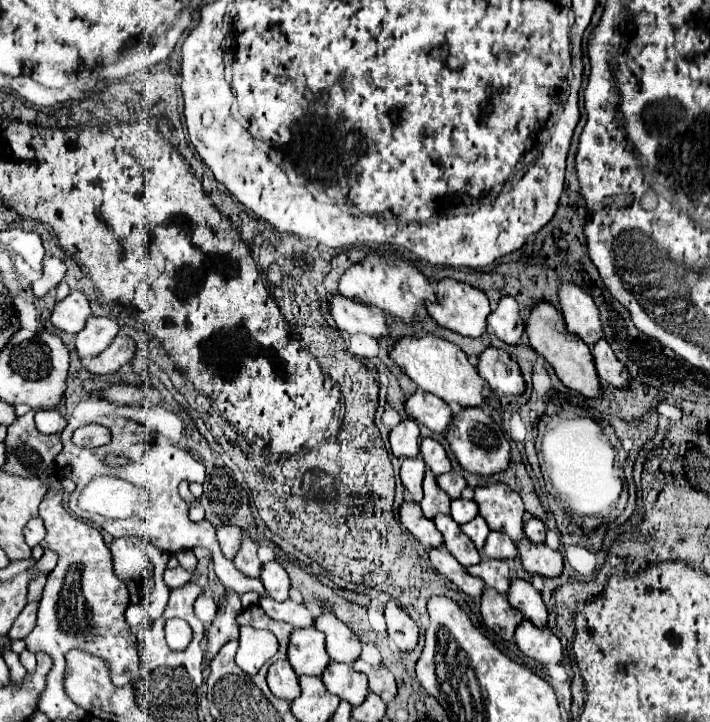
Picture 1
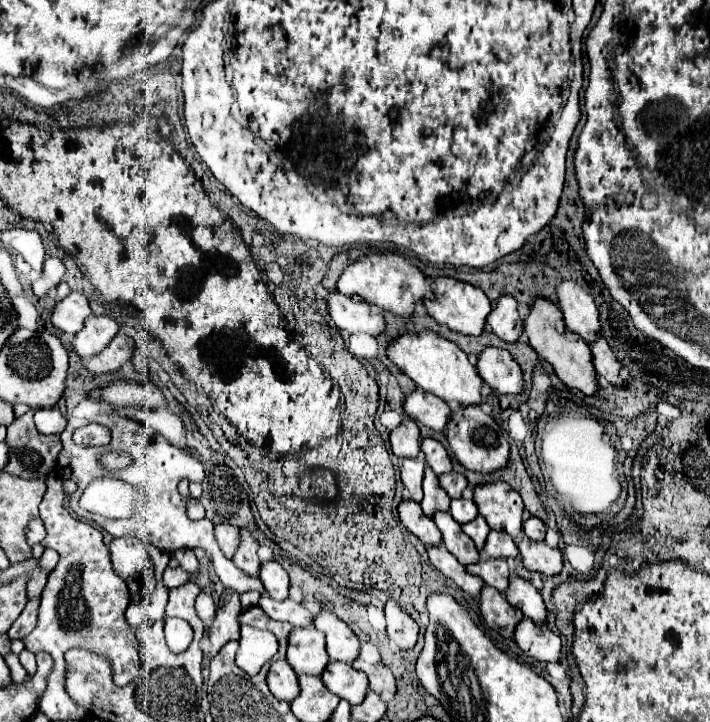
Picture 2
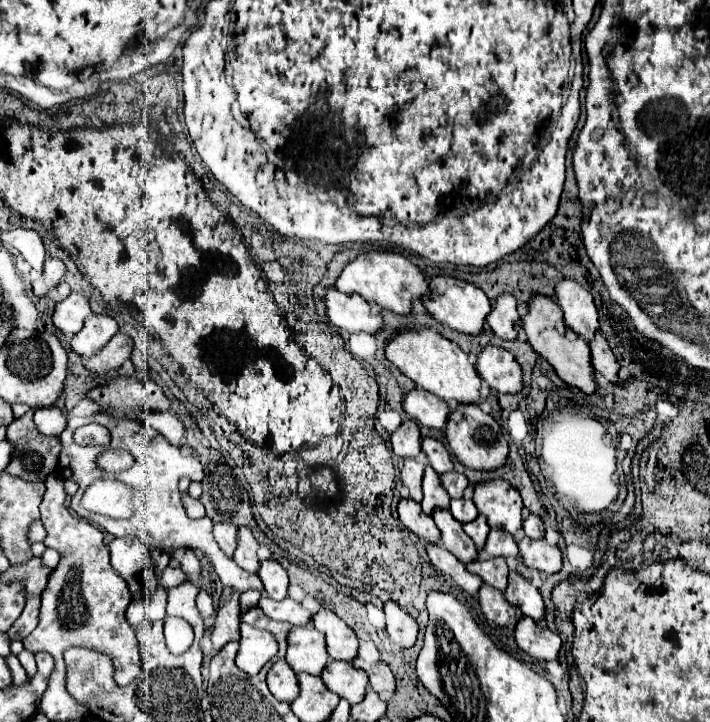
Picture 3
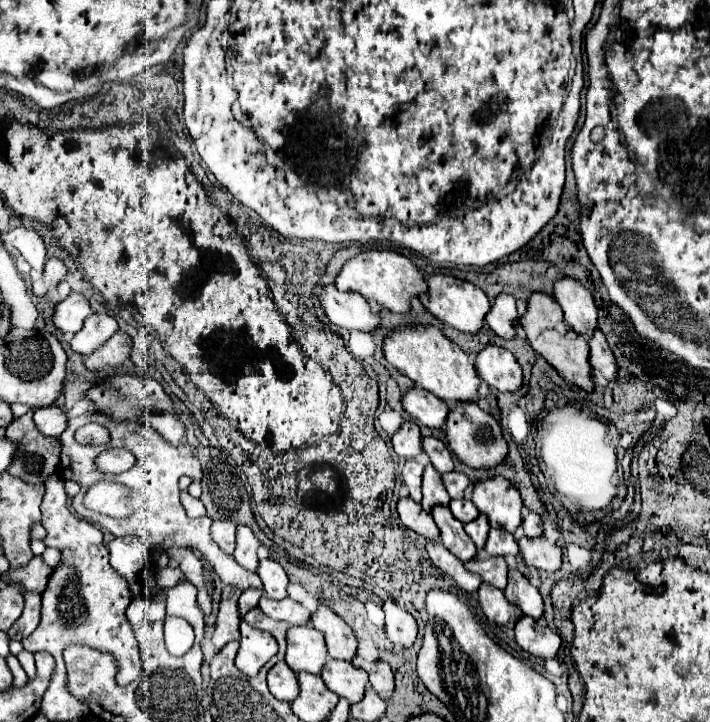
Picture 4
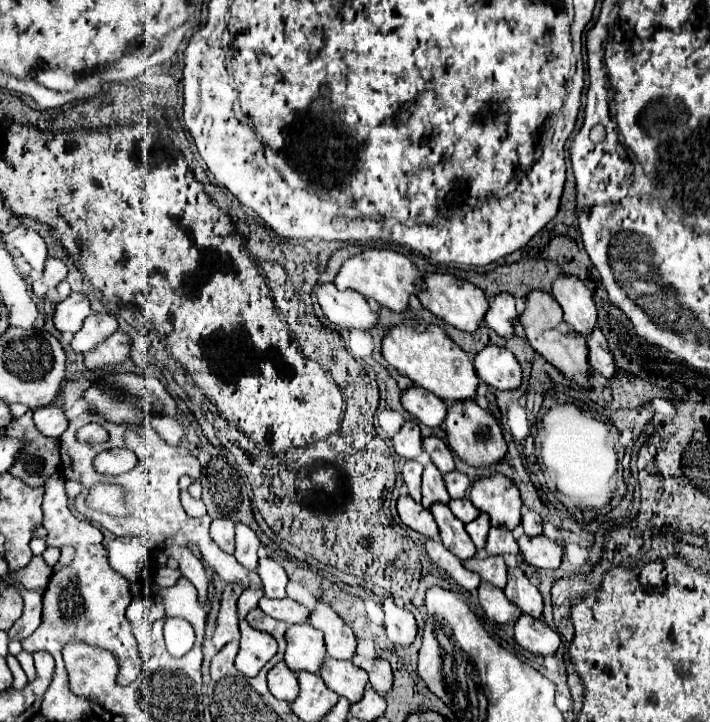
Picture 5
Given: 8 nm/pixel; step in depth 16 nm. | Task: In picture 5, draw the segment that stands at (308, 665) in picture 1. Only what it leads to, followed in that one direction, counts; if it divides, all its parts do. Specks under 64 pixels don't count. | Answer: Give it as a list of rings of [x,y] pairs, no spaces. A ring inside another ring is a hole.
[[[310,624],[290,626],[286,632],[286,664],[292,672],[312,672],[318,674],[324,660],[328,658],[324,636]]]

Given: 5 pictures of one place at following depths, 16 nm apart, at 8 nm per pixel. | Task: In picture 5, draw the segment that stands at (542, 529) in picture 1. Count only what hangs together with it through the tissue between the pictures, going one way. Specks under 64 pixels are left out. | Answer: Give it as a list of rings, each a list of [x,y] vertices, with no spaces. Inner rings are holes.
[[[526,512],[524,516],[522,516],[522,526],[524,526],[524,534],[526,536],[540,536],[540,532],[542,532],[542,518],[540,518],[540,514],[536,514],[536,512]]]

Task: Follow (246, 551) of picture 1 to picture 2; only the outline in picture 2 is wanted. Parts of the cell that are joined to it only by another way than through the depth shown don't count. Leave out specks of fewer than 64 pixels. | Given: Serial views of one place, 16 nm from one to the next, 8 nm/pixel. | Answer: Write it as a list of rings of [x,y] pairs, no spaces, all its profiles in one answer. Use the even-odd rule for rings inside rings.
[[[242,530],[242,540],[240,540],[240,548],[234,556],[234,564],[246,572],[248,576],[258,576],[260,572],[260,560],[256,556],[256,550],[258,550],[258,542],[250,536],[248,530]]]

